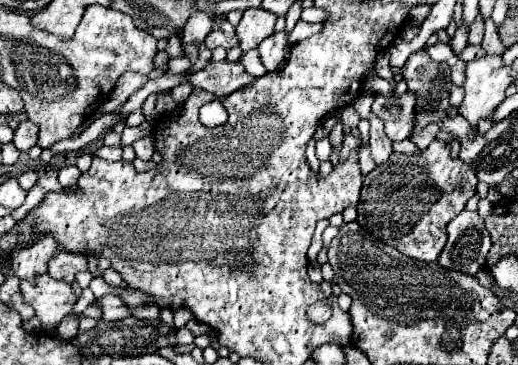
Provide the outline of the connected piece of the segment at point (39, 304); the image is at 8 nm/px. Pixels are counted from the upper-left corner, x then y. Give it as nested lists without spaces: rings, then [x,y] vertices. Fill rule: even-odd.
[[[49,274],[37,276],[37,284],[23,280],[21,292],[25,302],[35,308],[35,316],[41,320],[43,330],[57,328],[57,324],[73,310],[73,304],[77,302],[73,286],[51,278]]]

